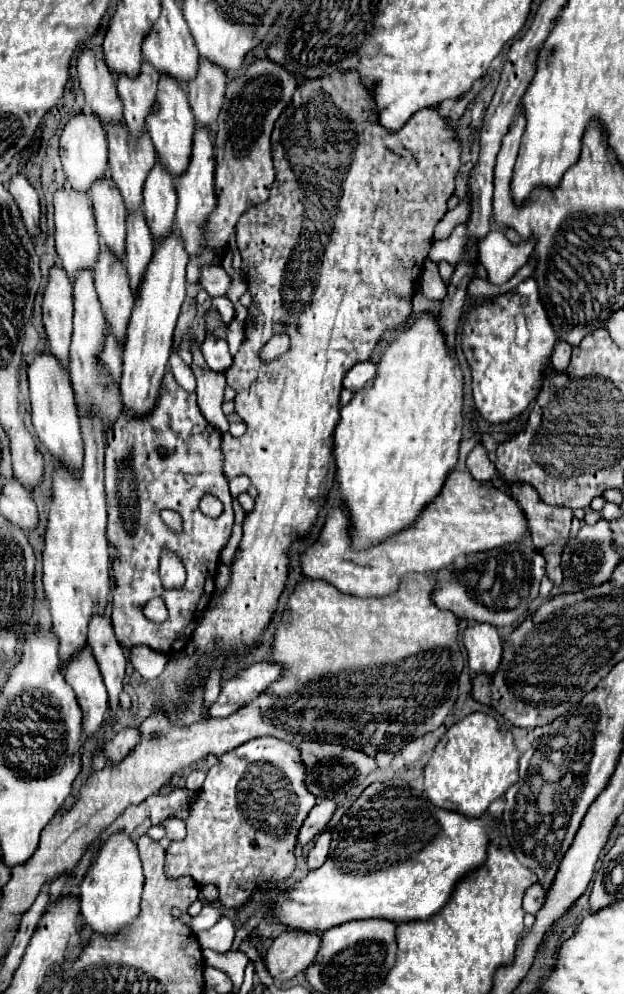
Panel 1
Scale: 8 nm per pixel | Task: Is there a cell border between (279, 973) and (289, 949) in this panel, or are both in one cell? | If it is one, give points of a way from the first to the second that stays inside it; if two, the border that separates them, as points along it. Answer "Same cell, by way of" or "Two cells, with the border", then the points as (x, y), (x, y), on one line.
Same cell, by way of (274, 957)

